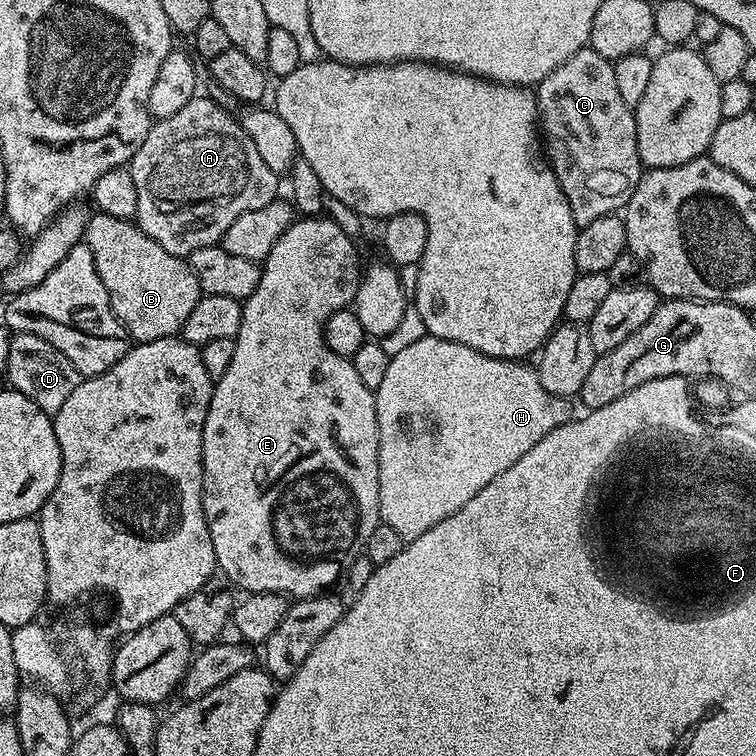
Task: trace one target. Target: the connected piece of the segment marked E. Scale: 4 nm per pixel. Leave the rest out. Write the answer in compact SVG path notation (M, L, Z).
M321 214L316 216L305 216L303 218L293 219L292 225L286 230L286 234L282 234L282 238L278 238L278 242L274 242L274 250L270 250L270 254L262 262L262 271L260 281L254 290L254 294L250 294L247 300L243 301L244 313L242 314L242 326L236 335L236 349L234 350L234 359L230 362L230 366L226 370L226 374L222 374L215 381L212 397L210 398L210 406L206 414L206 422L204 423L204 433L202 434L202 458L204 459L204 517L208 523L210 530L210 542L214 542L214 554L216 555L217 569L222 573L225 572L234 583L240 588L245 588L245 593L253 592L280 592L289 598L303 598L306 596L318 596L329 591L328 588L337 583L340 577L344 575L345 570L350 566L350 562L354 562L356 557L361 555L367 549L370 542L370 534L374 534L374 530L381 524L380 519L380 487L378 486L378 414L376 413L376 393L373 389L368 388L362 382L362 378L358 378L358 374L354 371L351 359L347 356L339 356L334 354L334 350L330 350L330 346L326 346L324 341L324 324L338 310L349 307L356 299L356 291L360 285L360 277L362 275L362 264L360 268L360 256L356 253L357 241L353 237L348 236L342 227L338 226L338 222L329 219L327 215Z

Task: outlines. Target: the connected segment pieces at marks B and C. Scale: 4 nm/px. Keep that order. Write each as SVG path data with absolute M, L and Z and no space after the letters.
M96 212L95 214L89 215L88 225L84 231L83 243L88 245L90 254L94 254L94 266L98 270L98 278L102 278L102 286L106 286L106 294L110 298L110 306L114 310L116 317L124 324L124 328L128 331L129 337L131 337L133 341L145 344L158 338L166 338L167 336L175 337L177 333L183 329L186 318L190 318L190 314L194 311L194 306L198 306L202 295L198 278L194 274L192 267L188 265L185 257L170 254L170 250L162 250L162 246L158 246L158 242L154 242L154 238L150 238L146 235L146 233L140 229L139 224L132 220L114 218L105 212Z
M590 46L578 50L562 66L558 66L535 89L538 128L546 145L546 159L551 164L566 194L570 214L577 226L594 222L603 216L619 213L628 203L630 194L638 186L642 175L642 165L638 154L638 134L634 109L622 102L614 79L613 61L602 58Z

